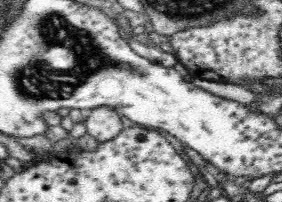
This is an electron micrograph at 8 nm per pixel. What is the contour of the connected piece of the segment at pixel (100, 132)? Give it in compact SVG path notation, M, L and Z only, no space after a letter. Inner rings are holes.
M111 106L90 108L85 125L87 133L99 142L106 142L106 140L115 138L123 130L120 114Z

